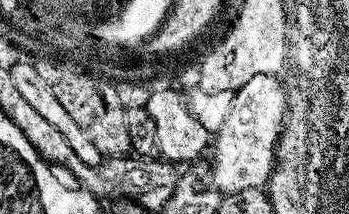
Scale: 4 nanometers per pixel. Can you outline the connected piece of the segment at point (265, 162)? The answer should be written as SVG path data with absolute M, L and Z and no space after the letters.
M267 74L266 76L254 76L242 88L235 91L232 99L232 107L226 116L226 120L220 125L219 130L214 134L214 149L212 154L212 178L215 189L221 195L242 192L242 188L264 188L267 187L268 179L272 169L277 165L278 143L281 133L285 127L286 115L288 113L287 96L284 90L284 83L277 75Z

